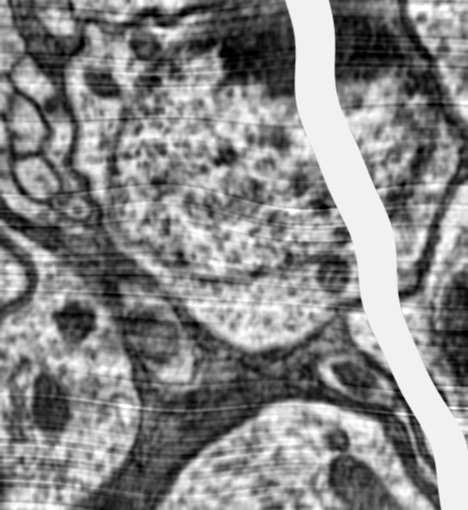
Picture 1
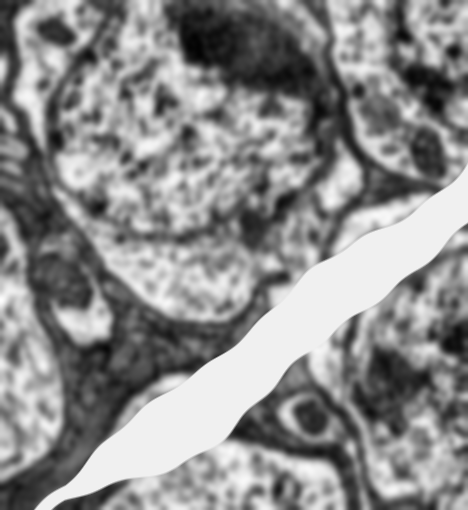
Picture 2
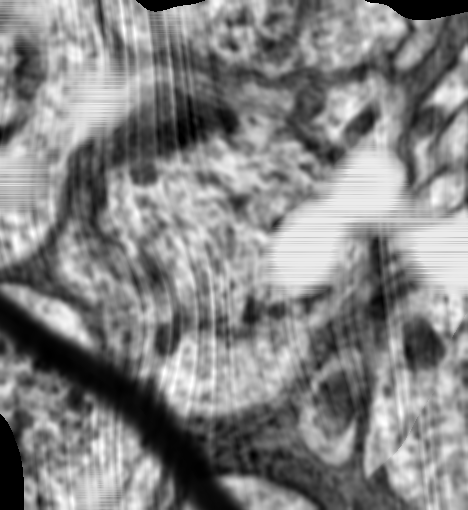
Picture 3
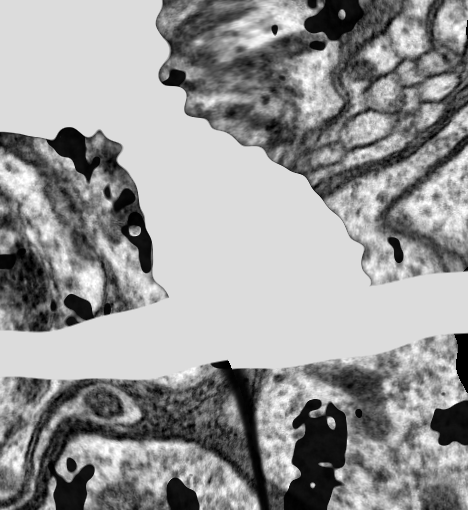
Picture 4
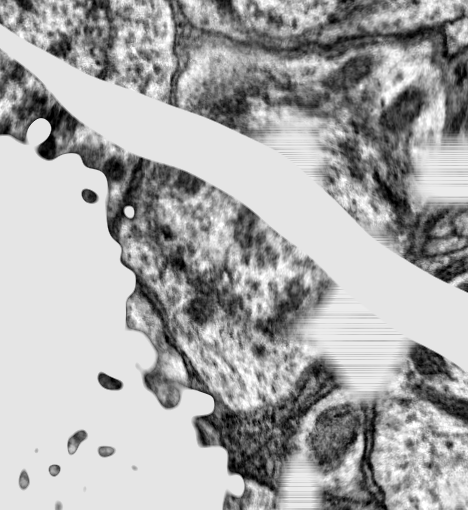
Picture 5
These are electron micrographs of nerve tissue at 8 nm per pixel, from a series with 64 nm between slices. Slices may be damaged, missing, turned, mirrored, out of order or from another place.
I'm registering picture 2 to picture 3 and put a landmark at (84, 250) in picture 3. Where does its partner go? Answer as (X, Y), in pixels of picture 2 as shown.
(327, 165)

